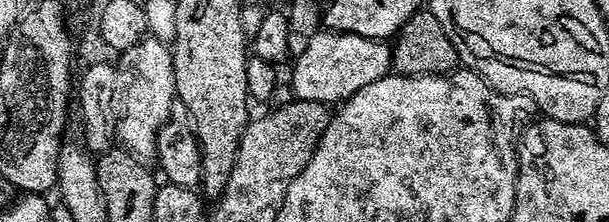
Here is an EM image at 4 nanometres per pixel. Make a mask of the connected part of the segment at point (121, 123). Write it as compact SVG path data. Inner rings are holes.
M144 37L132 48L121 51L117 55L118 62L114 66L116 72L116 88L112 103L113 113L116 115L116 138L125 149L137 158L150 160L155 157L158 149L158 133L160 128L170 118L170 109L174 107L176 95L174 93L174 55L171 47L159 38Z

